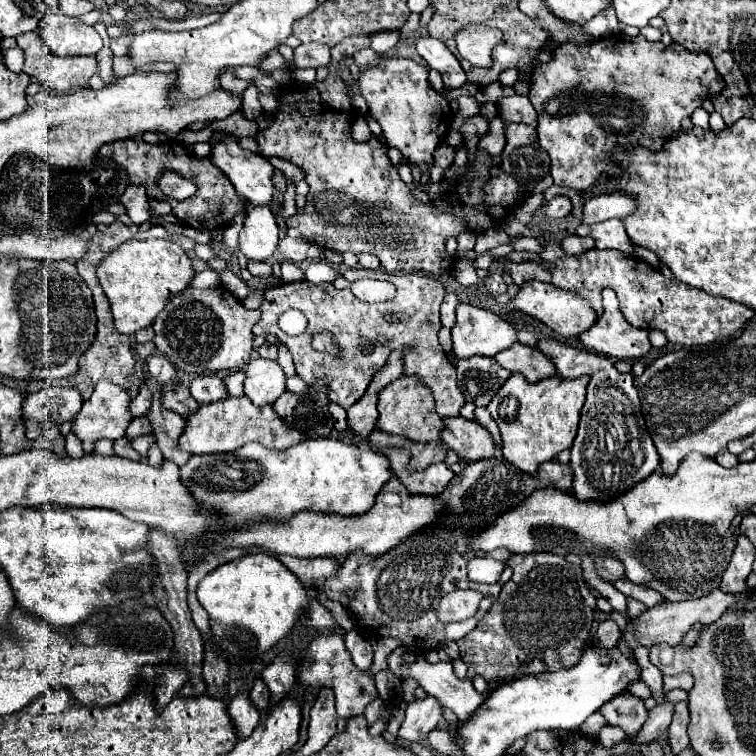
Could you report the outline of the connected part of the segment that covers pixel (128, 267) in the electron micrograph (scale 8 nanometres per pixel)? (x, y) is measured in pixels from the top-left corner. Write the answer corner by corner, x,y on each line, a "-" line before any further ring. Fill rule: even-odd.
128,240
98,264
96,274
110,302
114,326
126,336
140,328
148,328
168,300
186,290
188,282
194,278
192,260
178,244
168,240

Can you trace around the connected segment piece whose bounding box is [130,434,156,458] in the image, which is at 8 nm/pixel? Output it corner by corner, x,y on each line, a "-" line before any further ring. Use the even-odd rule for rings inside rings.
148,434
148,436
140,436
140,438
132,438
132,440
130,440
130,446
132,446
142,458
146,458
148,448
150,448
150,444
154,444
154,442
156,442
154,436

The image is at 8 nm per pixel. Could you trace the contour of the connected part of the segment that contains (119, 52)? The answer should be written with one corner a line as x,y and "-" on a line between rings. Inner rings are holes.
120,36
112,40
112,52
114,56
128,56
128,48
132,44
132,36

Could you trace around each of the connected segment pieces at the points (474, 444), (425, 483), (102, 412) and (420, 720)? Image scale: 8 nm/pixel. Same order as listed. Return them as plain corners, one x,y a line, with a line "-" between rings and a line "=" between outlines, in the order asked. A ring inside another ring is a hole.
462,416
448,418
440,438
466,462
476,462
494,456
494,440
490,432
474,420
466,420
=
374,448
382,454
386,454
392,462
392,468
396,472
396,478
414,494
442,494
446,490
446,486
450,484
454,472
448,464
432,464
430,468
418,472
418,470
410,470
410,452
402,450
394,450
394,448
=
100,380
94,388
94,394
90,396
90,400
84,402
84,406
80,408
72,432
82,440
84,450
92,452
94,450
94,442
100,438
108,438
108,440
118,440
124,436
128,424
130,424
132,416
130,416
130,394
128,390
124,390
122,386
110,384
108,380
=
426,696
426,700
414,700
406,708
406,718
400,726
398,738
406,742
422,742
430,730
442,724
442,706
434,696

